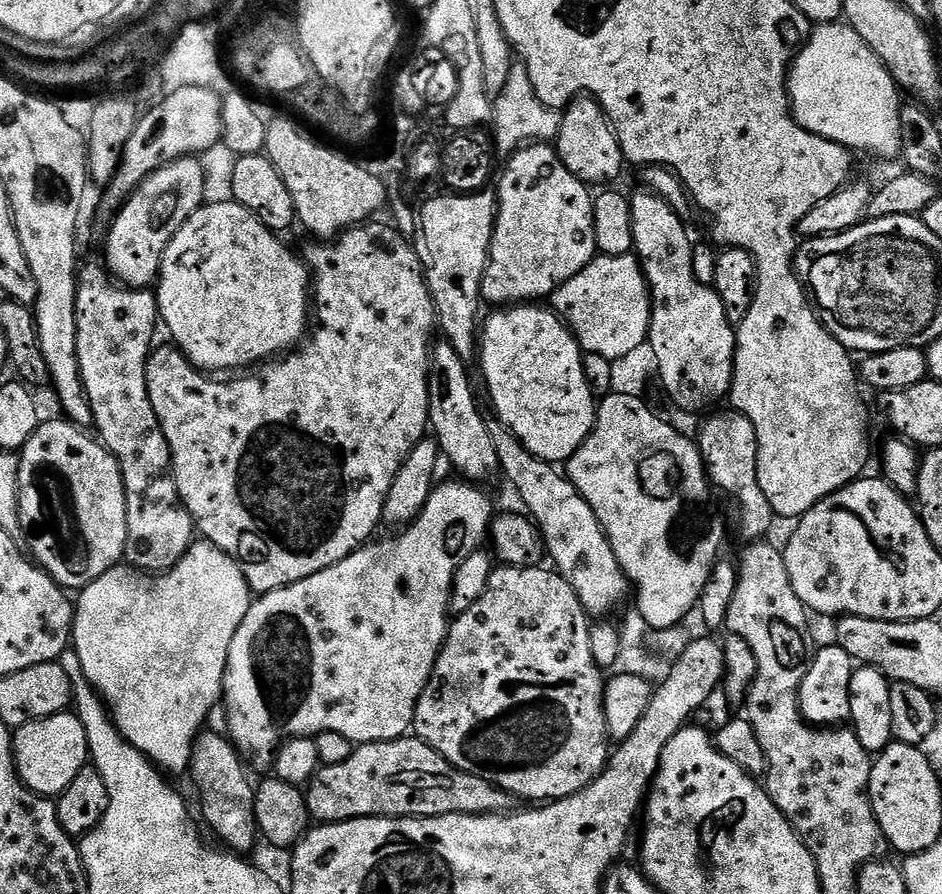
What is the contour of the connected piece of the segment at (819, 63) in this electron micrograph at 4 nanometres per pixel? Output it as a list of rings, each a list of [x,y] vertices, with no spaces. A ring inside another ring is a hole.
[[[846,22],[813,27],[812,35],[797,52],[788,74],[788,100],[792,103],[792,119],[797,120],[806,131],[818,134],[830,142],[849,150],[861,148],[884,160],[892,160],[895,156],[897,159],[901,155],[900,96],[902,97],[901,89],[896,87],[896,79],[888,73],[886,65]]]

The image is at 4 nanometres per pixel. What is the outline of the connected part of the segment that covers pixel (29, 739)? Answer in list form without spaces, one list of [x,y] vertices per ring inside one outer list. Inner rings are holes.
[[[72,710],[35,720],[15,729],[12,753],[16,759],[16,773],[30,791],[49,798],[59,797],[89,763],[86,726],[82,726],[82,722]]]

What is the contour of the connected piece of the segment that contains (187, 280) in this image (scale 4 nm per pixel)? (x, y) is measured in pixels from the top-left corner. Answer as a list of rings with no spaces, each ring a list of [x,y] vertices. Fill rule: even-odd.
[[[223,202],[221,205],[204,204],[181,226],[178,234],[174,234],[170,246],[166,246],[160,263],[158,283],[154,288],[156,305],[160,311],[159,319],[163,327],[164,324],[168,327],[168,332],[172,335],[171,343],[200,371],[209,374],[228,374],[233,370],[248,370],[295,349],[305,339],[310,328],[310,273],[303,259],[297,253],[295,256],[280,240],[283,239],[277,233],[271,232],[257,216],[250,214],[250,210],[235,202]]]

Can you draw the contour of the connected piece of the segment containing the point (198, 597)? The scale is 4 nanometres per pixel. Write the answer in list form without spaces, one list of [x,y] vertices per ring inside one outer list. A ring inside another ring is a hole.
[[[193,542],[188,547],[188,553],[168,572],[149,574],[141,572],[139,568],[117,566],[106,570],[106,574],[102,574],[94,582],[90,582],[82,589],[79,596],[80,601],[77,599],[74,604],[70,644],[71,647],[75,648],[78,658],[82,662],[82,670],[86,674],[86,678],[91,682],[92,687],[96,689],[100,699],[104,701],[112,717],[113,724],[123,734],[124,739],[138,749],[143,756],[148,757],[157,768],[165,773],[187,773],[192,763],[192,743],[196,741],[197,736],[207,725],[204,723],[207,722],[208,715],[212,712],[212,707],[215,704],[219,705],[222,700],[224,671],[228,661],[230,642],[234,642],[234,634],[238,630],[238,626],[242,626],[242,622],[246,618],[254,599],[254,593],[248,587],[244,577],[244,571],[240,569],[240,565],[237,564],[234,557],[228,556],[222,549],[216,548],[207,542]]]

